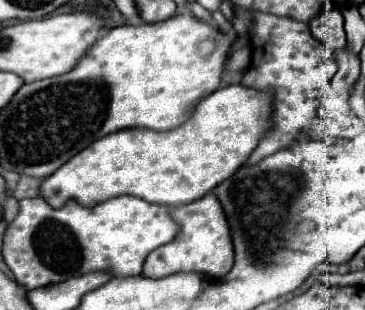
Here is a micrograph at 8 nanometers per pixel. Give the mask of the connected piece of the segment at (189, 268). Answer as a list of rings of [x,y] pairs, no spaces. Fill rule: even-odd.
[[[206,194],[196,202],[174,208],[170,216],[180,226],[180,232],[172,242],[150,252],[142,274],[148,278],[162,278],[176,272],[200,272],[212,280],[224,278],[234,264],[234,248],[228,220],[220,208],[220,200],[216,200],[214,194]]]

